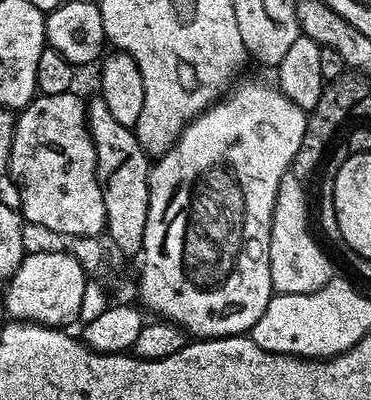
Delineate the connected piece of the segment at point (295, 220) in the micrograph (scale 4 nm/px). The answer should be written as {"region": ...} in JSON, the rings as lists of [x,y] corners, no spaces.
{"region":[[[299,178],[282,180],[276,197],[270,236],[270,280],[277,294],[309,294],[333,278],[332,262],[308,231],[308,194]]]}

